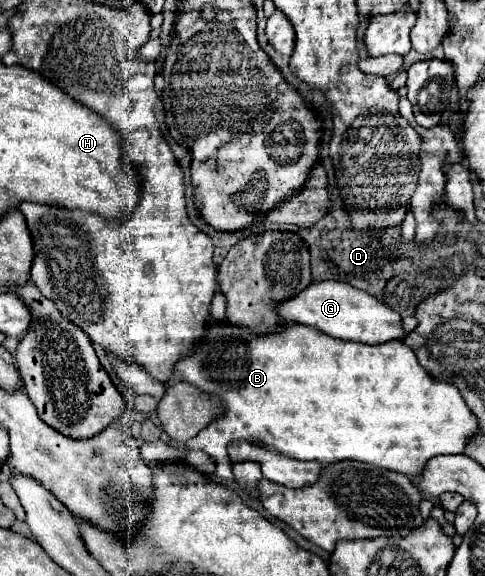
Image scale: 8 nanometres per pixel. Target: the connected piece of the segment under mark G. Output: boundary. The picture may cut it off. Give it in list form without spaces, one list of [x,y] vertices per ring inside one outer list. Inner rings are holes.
[[[312,282],[304,292],[300,292],[300,296],[294,296],[288,300],[288,304],[280,304],[280,316],[296,324],[318,328],[328,336],[370,346],[390,340],[404,340],[408,336],[408,332],[402,328],[402,316],[398,312],[372,294],[360,292],[344,282]]]

